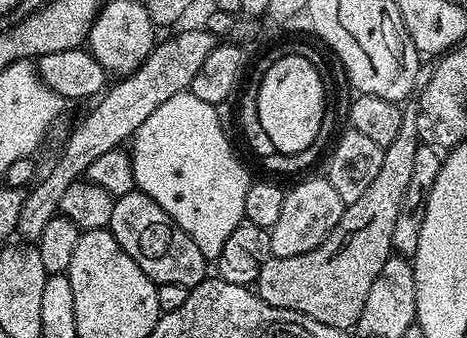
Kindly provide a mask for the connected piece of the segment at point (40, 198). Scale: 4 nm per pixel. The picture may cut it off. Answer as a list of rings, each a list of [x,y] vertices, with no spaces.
[[[207,28],[200,29],[185,30],[182,34],[167,39],[166,42],[165,39],[158,41],[138,70],[118,77],[117,83],[114,86],[112,83],[92,103],[93,111],[70,132],[57,163],[46,172],[45,179],[43,174],[40,180],[34,181],[28,187],[23,208],[19,208],[16,229],[18,235],[22,234],[25,237],[22,239],[39,238],[47,222],[60,211],[63,192],[67,192],[67,188],[71,188],[71,184],[84,175],[86,168],[96,158],[103,156],[103,152],[118,149],[123,144],[121,142],[126,143],[132,139],[133,134],[143,124],[143,120],[147,120],[147,116],[151,116],[151,112],[155,112],[159,104],[171,100],[171,96],[186,93],[187,88],[195,80],[195,72],[199,72],[203,60],[207,60],[207,56],[211,56],[211,52],[219,45],[218,35],[211,33]]]

